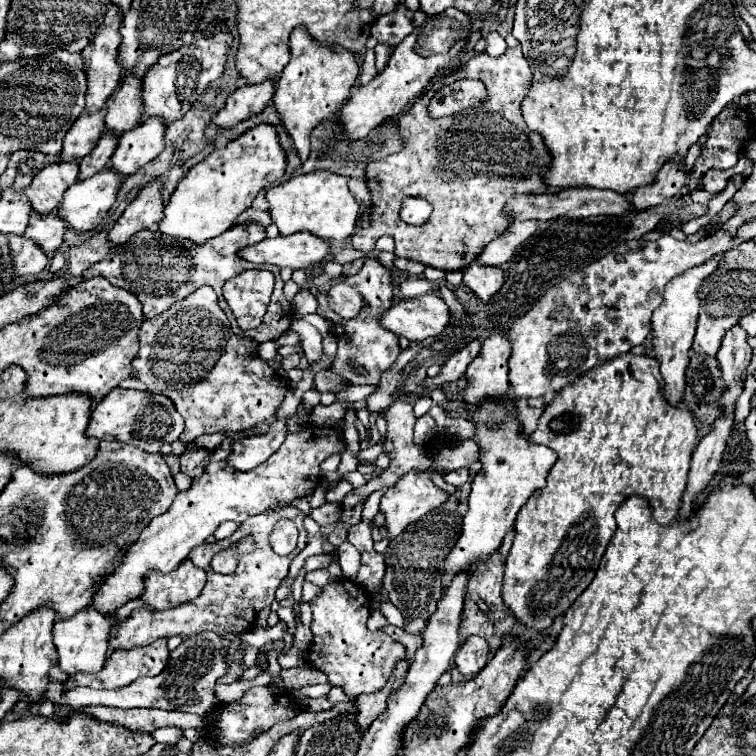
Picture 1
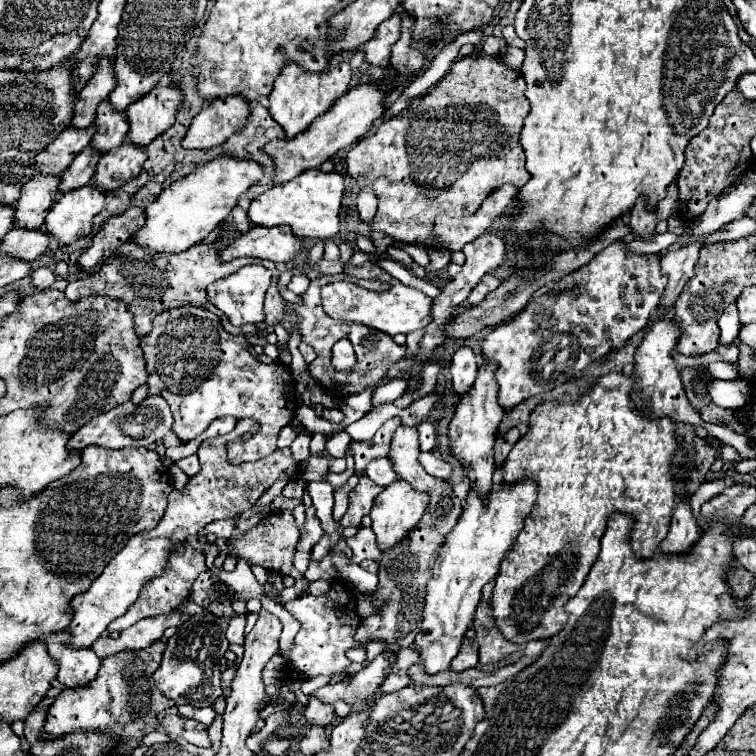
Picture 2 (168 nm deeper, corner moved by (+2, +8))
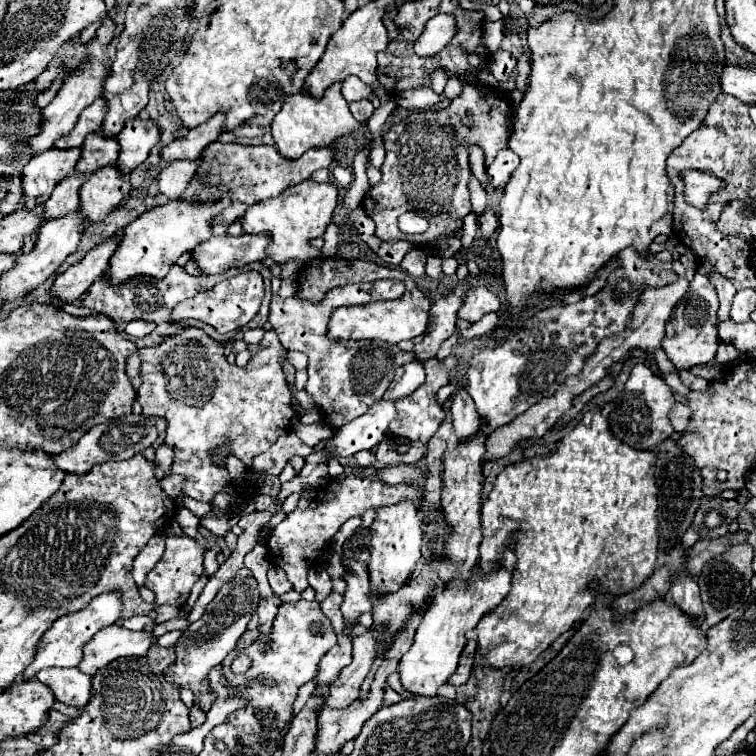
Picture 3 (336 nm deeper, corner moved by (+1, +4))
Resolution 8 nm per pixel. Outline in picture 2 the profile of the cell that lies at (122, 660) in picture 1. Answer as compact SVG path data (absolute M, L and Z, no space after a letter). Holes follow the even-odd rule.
M156 640L150 648L136 652L118 652L102 660L98 676L86 688L62 688L58 698L48 710L44 734L56 738L74 730L102 730L118 734L128 748L136 748L138 740L154 730L156 716L170 708L172 702L154 688L152 674L160 666L164 642Z

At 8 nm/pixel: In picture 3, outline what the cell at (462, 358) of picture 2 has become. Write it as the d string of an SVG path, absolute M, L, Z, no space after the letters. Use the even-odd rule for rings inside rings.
M465 388L455 394L451 404L453 404L451 406L453 428L457 434L457 440L469 440L481 428L481 420L479 420L479 414L475 412L475 404Z

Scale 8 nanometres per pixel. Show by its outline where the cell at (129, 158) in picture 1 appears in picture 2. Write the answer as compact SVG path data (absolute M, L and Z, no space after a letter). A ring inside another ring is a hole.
M126 140L122 146L104 152L100 156L94 184L102 190L118 190L128 180L136 178L142 170L142 164L146 162L148 152L144 146L136 146L134 142Z

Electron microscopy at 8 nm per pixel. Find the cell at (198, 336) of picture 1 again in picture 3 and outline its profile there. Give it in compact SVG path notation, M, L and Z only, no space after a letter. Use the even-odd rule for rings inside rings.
M181 328L175 336L169 336L159 344L159 348L143 348L141 356L141 388L137 392L137 400L143 406L143 416L159 416L167 420L167 436L165 444L173 448L175 462L171 466L171 474L181 474L185 478L183 494L201 502L211 502L215 494L219 494L229 482L225 461L215 464L211 460L211 448L219 448L227 444L229 454L237 456L247 468L251 466L257 454L267 452L279 436L287 432L291 424L291 394L283 376L283 358L281 345L274 330L266 331L260 343L261 350L253 352L249 364L245 368L233 366L223 356L223 344L209 338L201 328Z

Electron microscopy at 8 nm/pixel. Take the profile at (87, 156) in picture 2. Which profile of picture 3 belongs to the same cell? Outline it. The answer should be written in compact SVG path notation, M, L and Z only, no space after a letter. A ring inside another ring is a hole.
M73 174L73 176L67 176L63 182L59 182L51 198L45 202L43 220L61 218L61 216L67 216L69 212L77 212L79 210L79 188L85 182L85 178L87 176L83 174Z

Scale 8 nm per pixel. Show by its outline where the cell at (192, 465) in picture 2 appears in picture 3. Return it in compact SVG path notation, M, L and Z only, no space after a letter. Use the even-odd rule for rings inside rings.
M169 474L161 480L161 488L163 492L169 496L169 498L177 498L181 494L181 486L183 486L183 476L177 476L177 474Z

